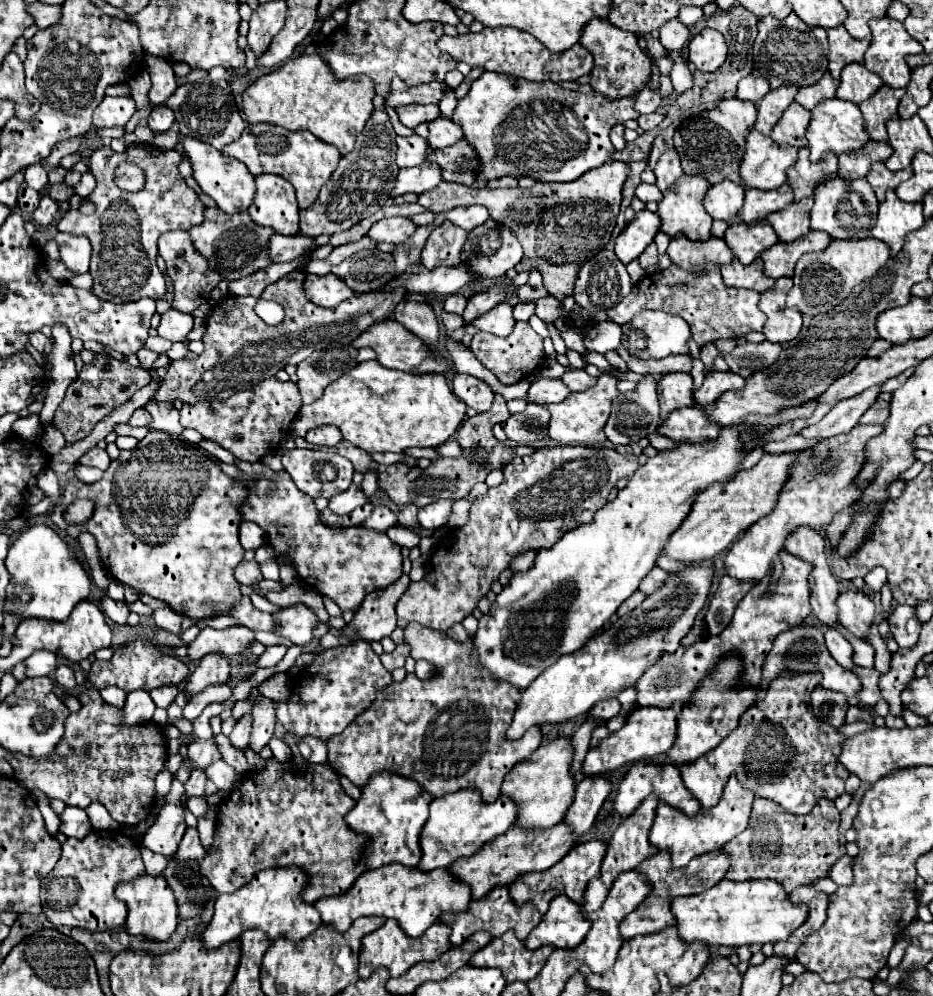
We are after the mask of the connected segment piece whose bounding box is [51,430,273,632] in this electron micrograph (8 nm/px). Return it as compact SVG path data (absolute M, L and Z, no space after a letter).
M151 430L133 450L123 450L121 456L103 472L99 482L85 484L71 478L63 488L63 496L51 510L51 520L59 532L65 532L75 540L75 526L63 522L63 510L77 498L91 498L95 502L95 516L81 528L97 538L99 562L113 580L131 586L139 594L149 594L167 602L177 614L191 620L213 618L233 610L233 618L237 618L243 626L271 632L271 614L257 610L251 604L251 598L241 596L239 584L233 578L233 570L245 554L237 540L237 524L241 522L241 516L237 516L235 510L237 504L245 500L245 492L247 488L233 484L233 478L223 474L219 464L199 448L189 446L165 432Z

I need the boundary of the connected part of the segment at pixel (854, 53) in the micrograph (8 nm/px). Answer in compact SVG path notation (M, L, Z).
M837 26L833 30L827 30L829 36L829 72L833 78L841 76L841 70L851 62L863 62L865 50L869 48L871 38L857 40L849 36L845 26Z

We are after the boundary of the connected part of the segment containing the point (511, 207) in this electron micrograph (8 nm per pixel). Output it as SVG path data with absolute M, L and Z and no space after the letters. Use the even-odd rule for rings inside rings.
M611 160L609 164L589 170L585 176L569 184L537 182L533 188L471 190L469 186L441 182L437 188L423 192L419 196L419 204L431 212L447 212L457 206L473 204L485 206L491 214L489 218L501 226L509 226L523 246L523 258L515 270L539 270L549 294L563 302L573 294L579 266L585 264L587 258L593 258L609 242L619 214L621 188L627 174L629 166L625 162Z

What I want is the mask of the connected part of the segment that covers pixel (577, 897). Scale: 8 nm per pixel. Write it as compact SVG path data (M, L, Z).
M591 838L587 842L581 842L577 844L561 862L557 862L553 868L545 870L545 872L529 872L529 874L523 874L521 878L517 878L511 886L509 886L509 892L511 892L511 898L517 902L517 904L525 904L525 902L531 902L541 914L547 912L549 908L549 902L555 898L555 896L569 896L573 902L581 904L583 898L585 898L585 888L587 888L587 882L595 876L599 876L599 870L601 870L601 862L603 862L603 856L607 852L607 842L605 840L599 840L599 838Z

